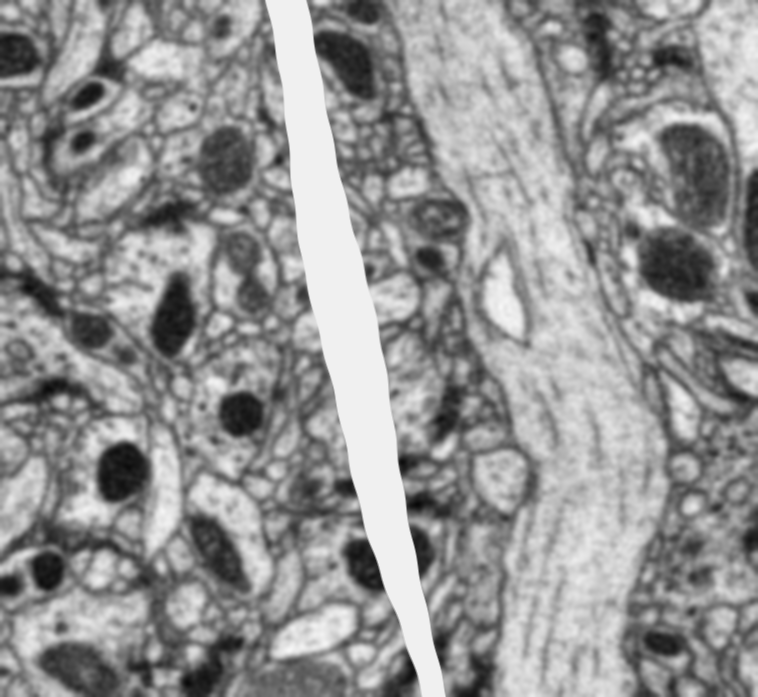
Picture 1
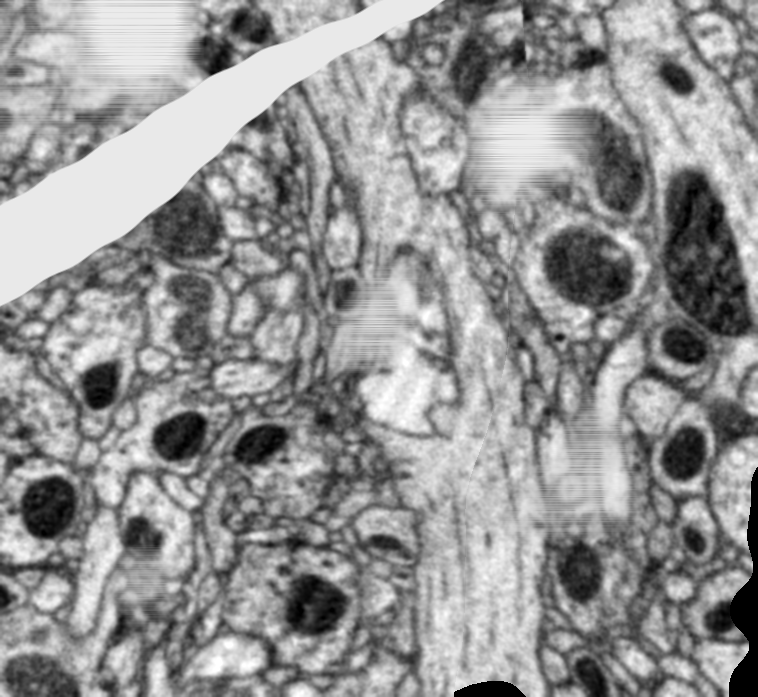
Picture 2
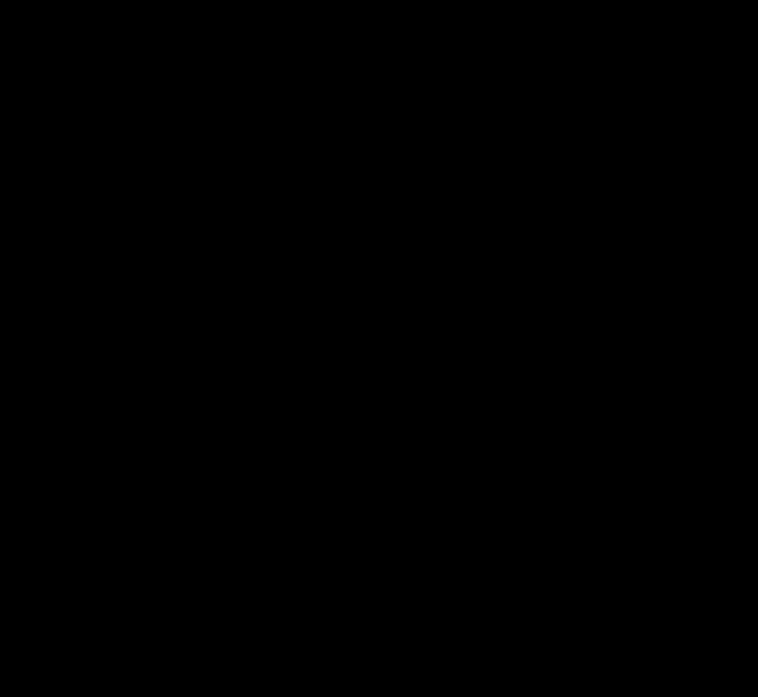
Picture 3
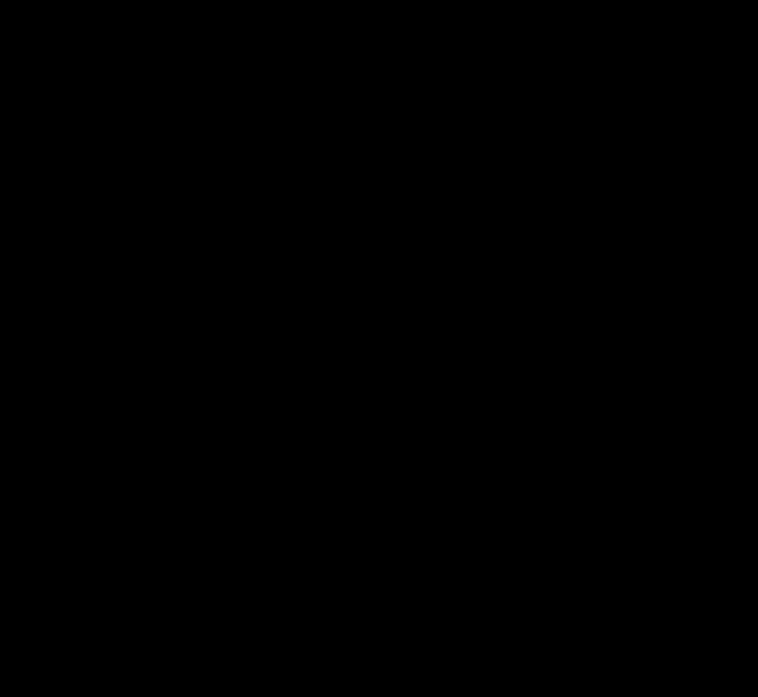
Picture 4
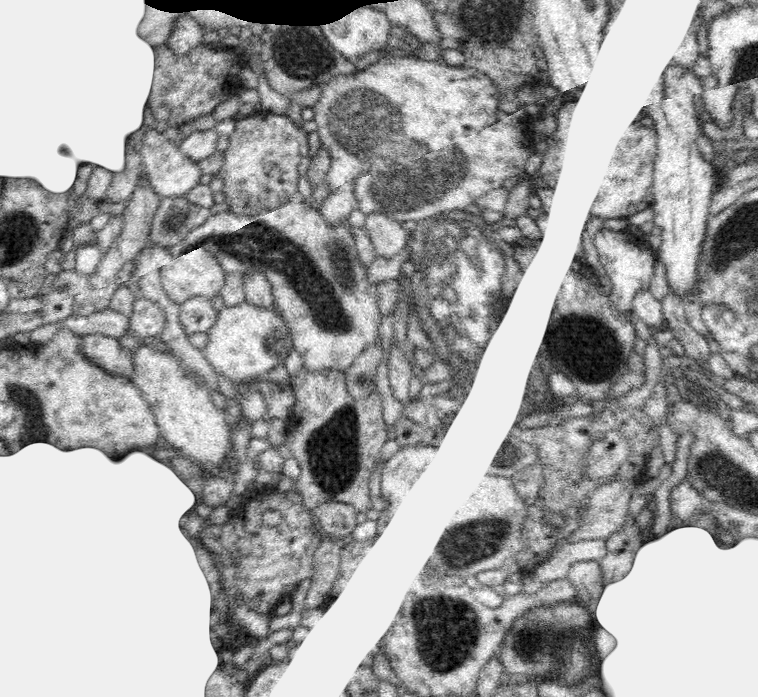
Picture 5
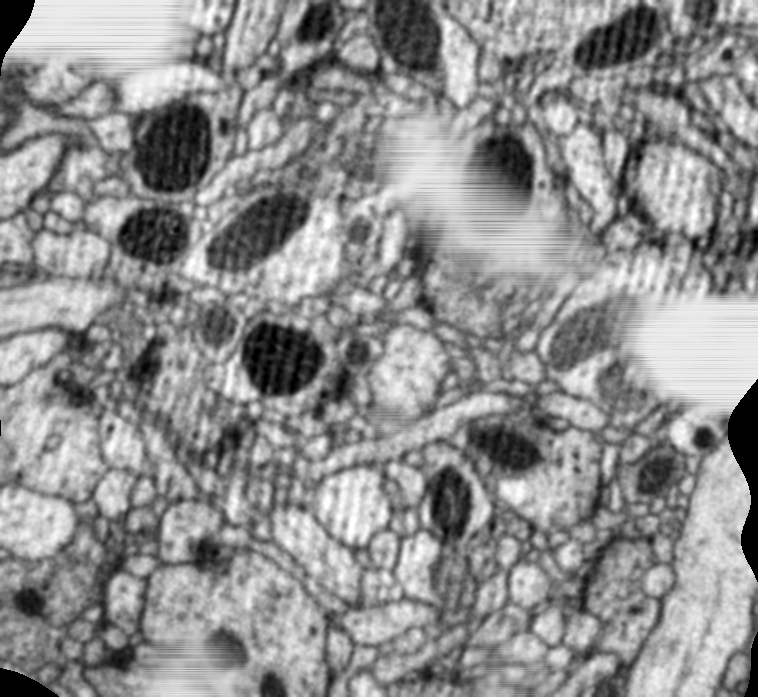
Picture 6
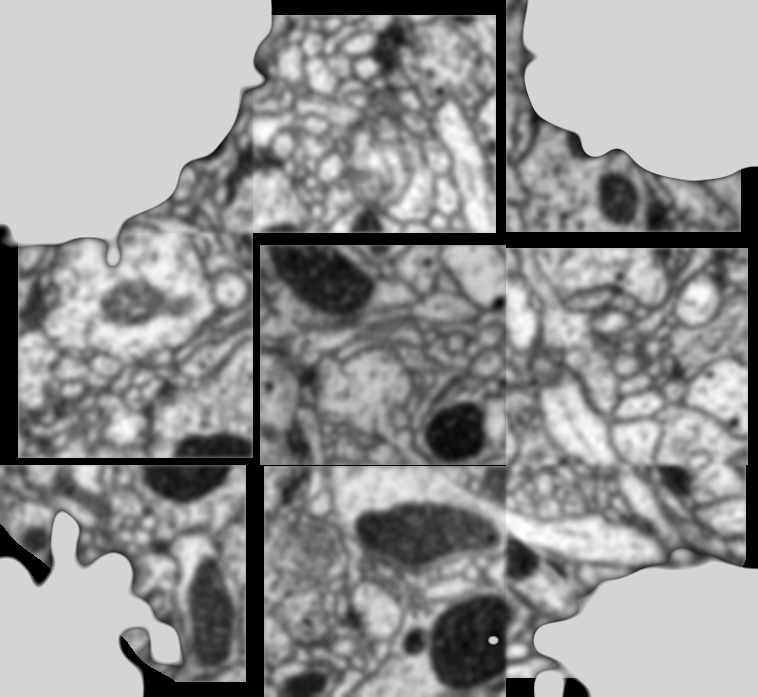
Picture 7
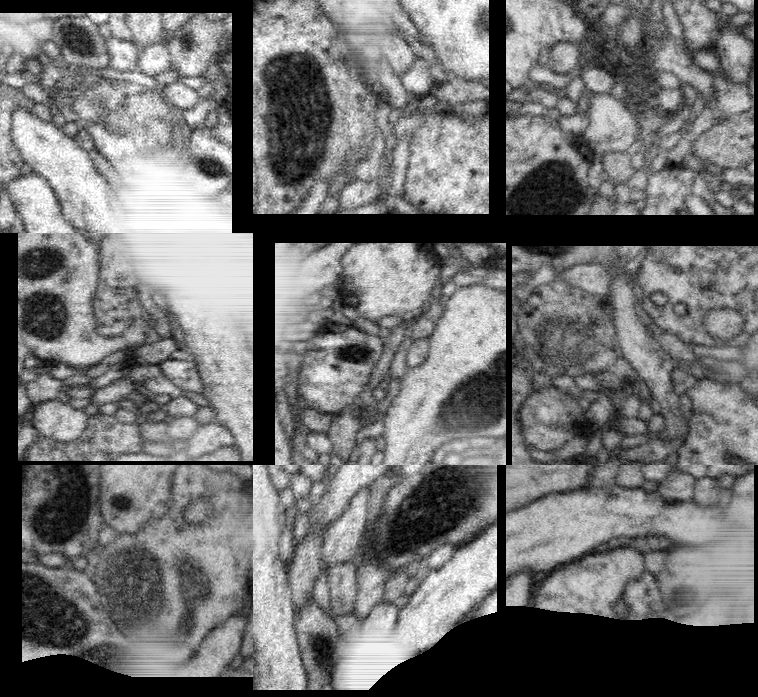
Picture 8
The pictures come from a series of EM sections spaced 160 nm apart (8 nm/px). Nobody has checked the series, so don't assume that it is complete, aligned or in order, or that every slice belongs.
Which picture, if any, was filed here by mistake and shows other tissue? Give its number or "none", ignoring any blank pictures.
none

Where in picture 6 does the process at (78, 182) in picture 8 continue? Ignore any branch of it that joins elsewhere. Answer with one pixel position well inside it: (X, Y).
(333, 565)

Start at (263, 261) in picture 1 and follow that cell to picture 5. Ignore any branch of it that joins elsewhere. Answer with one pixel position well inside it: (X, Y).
(187, 272)

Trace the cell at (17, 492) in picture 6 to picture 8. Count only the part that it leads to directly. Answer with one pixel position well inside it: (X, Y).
(137, 472)

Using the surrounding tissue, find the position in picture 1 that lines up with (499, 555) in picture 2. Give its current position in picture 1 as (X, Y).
(592, 536)

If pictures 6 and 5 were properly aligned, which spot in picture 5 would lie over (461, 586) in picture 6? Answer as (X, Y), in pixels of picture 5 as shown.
(144, 239)

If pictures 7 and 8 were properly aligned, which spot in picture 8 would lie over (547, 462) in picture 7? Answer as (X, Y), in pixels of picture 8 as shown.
(302, 429)

